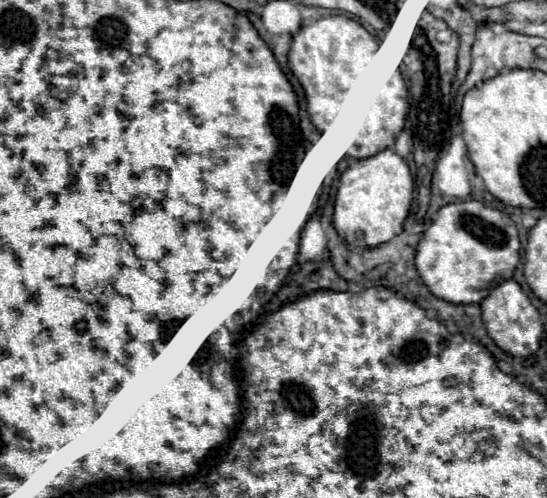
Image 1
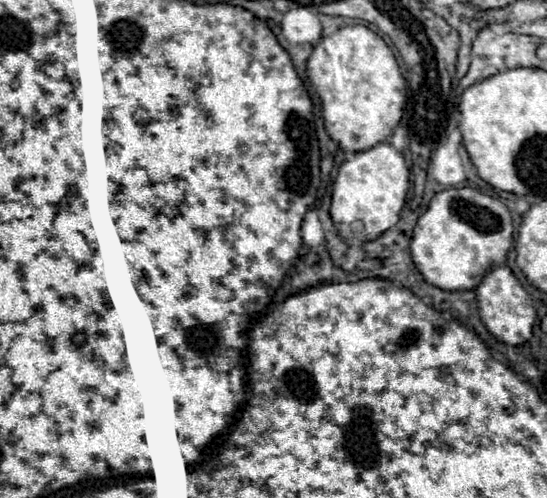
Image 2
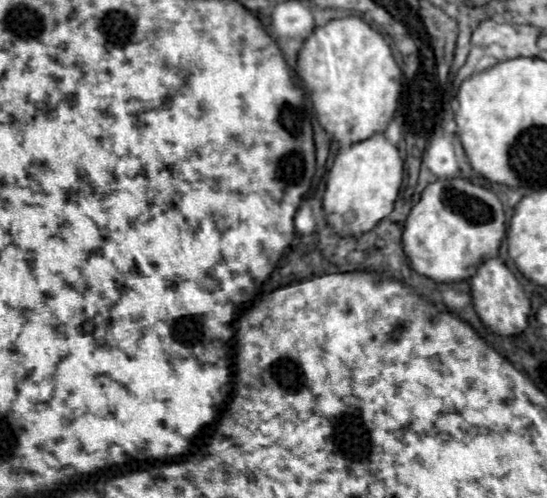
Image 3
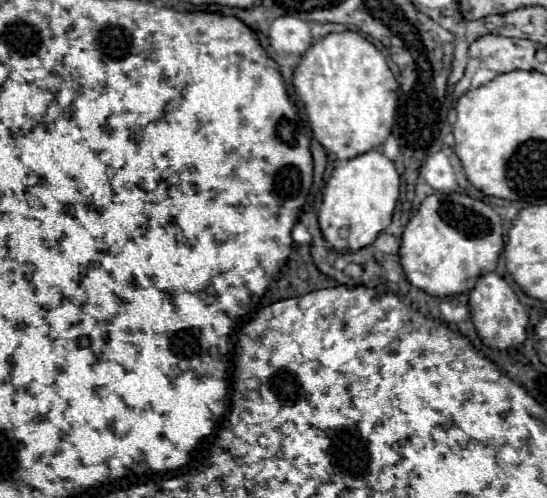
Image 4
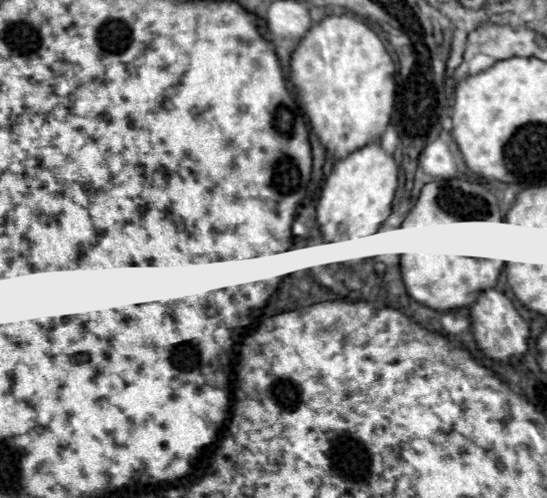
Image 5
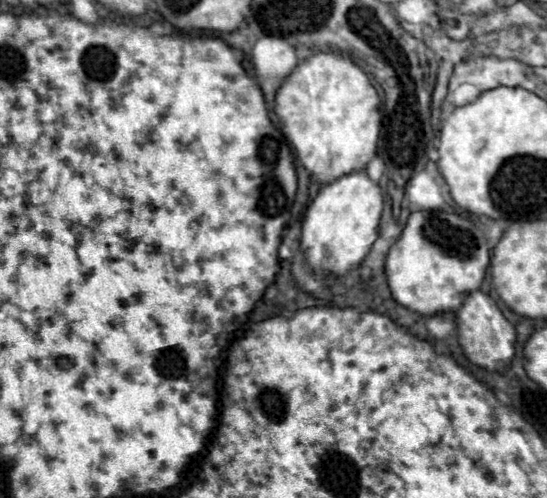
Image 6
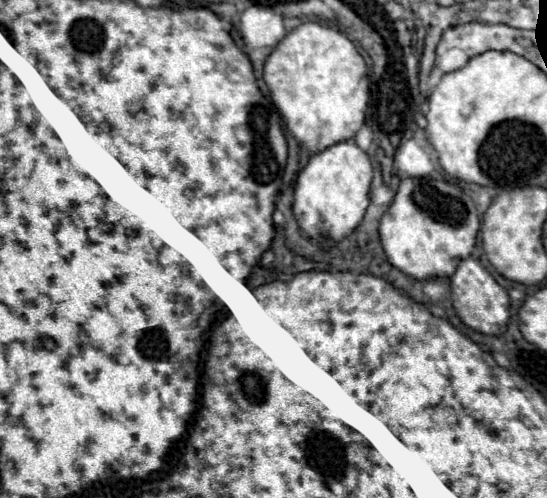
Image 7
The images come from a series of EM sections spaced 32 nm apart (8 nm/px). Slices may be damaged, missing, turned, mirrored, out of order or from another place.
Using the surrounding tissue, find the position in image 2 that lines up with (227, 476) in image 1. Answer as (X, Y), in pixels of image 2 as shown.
(229, 462)

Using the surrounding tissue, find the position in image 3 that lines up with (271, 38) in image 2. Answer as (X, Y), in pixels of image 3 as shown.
(262, 28)

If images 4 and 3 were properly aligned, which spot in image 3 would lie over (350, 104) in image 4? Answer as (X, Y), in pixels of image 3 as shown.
(353, 92)

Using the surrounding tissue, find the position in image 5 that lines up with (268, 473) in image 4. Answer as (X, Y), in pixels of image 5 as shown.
(268, 478)

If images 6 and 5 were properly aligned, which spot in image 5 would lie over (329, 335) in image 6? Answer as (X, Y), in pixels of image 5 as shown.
(343, 330)

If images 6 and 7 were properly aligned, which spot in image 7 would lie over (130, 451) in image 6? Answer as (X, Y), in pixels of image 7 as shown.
(114, 433)

